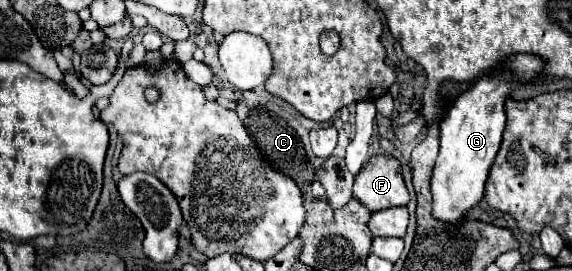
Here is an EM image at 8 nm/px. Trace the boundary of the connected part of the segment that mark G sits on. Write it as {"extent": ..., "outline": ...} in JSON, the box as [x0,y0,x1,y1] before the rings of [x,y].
{"extent":[431,77,513,225],"outline":[[[483,77],[467,91],[463,91],[445,111],[441,123],[441,147],[431,175],[433,211],[431,215],[447,225],[459,225],[467,213],[477,207],[485,193],[489,169],[499,151],[501,135],[505,129],[503,103],[513,85],[505,77]]]}

